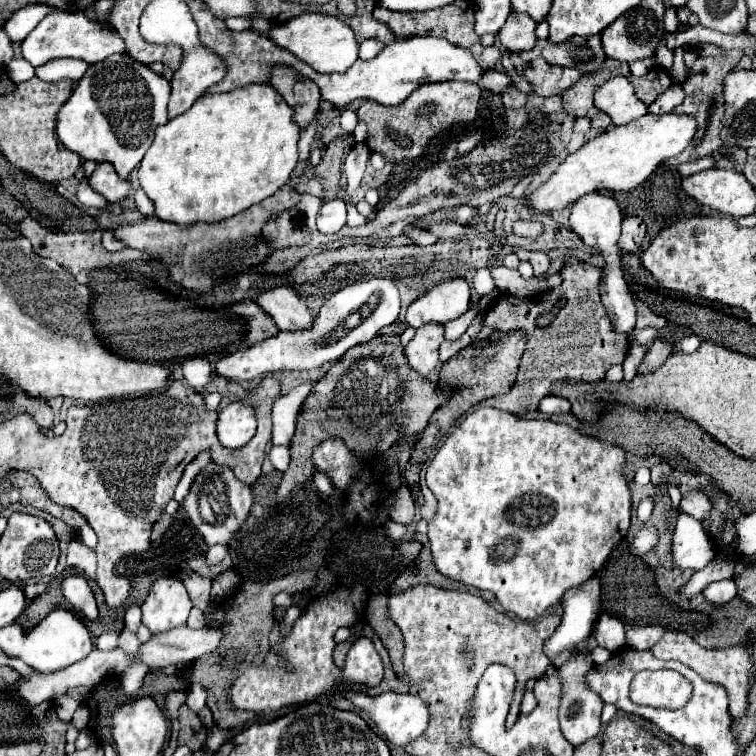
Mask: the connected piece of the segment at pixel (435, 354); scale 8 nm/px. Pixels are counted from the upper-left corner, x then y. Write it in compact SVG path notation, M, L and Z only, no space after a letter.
M427 322L417 328L415 338L405 346L405 354L409 358L409 366L423 376L429 376L439 362L439 346L445 340L445 324Z

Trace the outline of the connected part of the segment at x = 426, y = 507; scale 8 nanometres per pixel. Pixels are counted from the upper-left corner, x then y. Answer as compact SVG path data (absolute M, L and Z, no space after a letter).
M425 464L423 465L419 481L421 493L424 497L423 514L421 514L421 516L423 516L423 520L431 522L431 520L433 520L433 516L435 516L435 514L437 513L438 503L434 494L426 485L425 469L427 467L428 466L426 466Z

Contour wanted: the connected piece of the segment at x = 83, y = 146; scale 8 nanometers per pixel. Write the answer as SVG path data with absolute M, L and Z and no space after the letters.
M113 54L103 62L91 64L83 78L77 82L71 98L63 104L63 108L57 114L57 136L67 150L79 154L83 160L111 162L117 174L121 178L127 178L129 172L143 160L147 148L151 146L155 128L169 120L167 118L169 94L171 86L163 76L155 74L149 66L143 66L141 62L133 60L127 54Z

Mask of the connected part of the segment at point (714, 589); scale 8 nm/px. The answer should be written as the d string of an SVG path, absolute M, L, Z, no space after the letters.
M717 580L707 584L703 594L711 604L727 604L737 596L737 586L735 580Z

